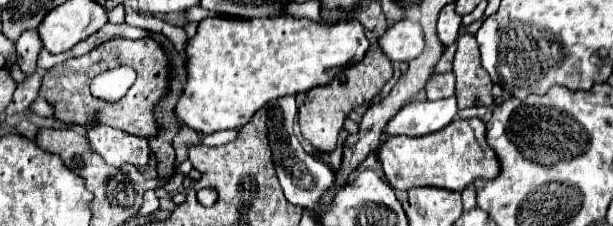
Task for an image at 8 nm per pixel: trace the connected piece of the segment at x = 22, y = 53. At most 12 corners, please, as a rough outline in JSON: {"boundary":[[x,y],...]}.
{"boundary":[[24,30],[16,40],[18,62],[34,74],[42,42],[36,30]]}

